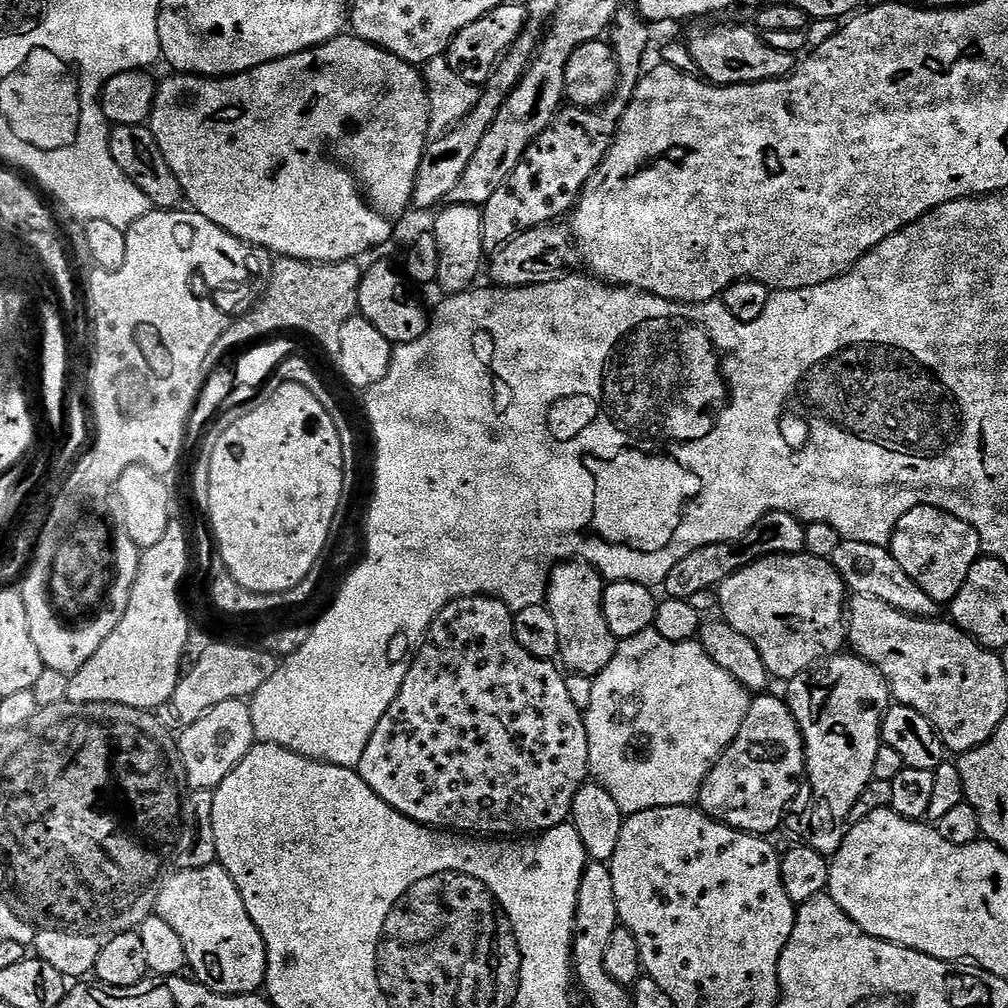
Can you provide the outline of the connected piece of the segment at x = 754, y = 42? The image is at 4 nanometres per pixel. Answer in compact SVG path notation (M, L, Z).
M724 24L713 32L704 32L690 40L688 49L696 63L697 73L708 83L724 90L735 89L737 84L783 80L796 71L798 63L797 53L774 50L755 27L747 28L744 24Z

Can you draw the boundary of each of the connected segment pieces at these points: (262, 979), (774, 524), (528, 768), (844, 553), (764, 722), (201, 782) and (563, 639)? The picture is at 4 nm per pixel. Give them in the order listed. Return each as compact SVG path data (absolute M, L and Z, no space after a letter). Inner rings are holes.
M219 862L205 868L185 868L173 873L169 880L167 877L161 883L160 890L156 893L154 912L169 923L182 938L191 975L199 983L211 988L213 992L220 992L223 996L259 993L268 979L268 951L264 945L263 934L256 929L256 922L250 918L242 902L240 887L234 883L224 865Z
M771 512L758 518L758 522L754 522L754 526L746 530L746 534L742 534L742 538L702 546L686 554L682 562L674 562L674 570L666 574L662 585L663 595L674 600L689 600L702 590L715 589L723 580L730 578L730 574L742 570L755 560L761 560L767 556L798 556L804 552L805 546L805 521L798 519L794 514Z
M463 596L446 605L434 618L420 651L408 667L406 678L398 690L398 698L390 702L390 710L386 710L386 714L382 714L382 722L374 726L374 734L370 734L366 754L362 754L358 769L358 775L368 785L369 792L373 792L376 799L384 801L393 813L432 830L455 830L460 834L536 834L541 830L559 829L571 817L576 792L584 787L590 776L588 735L582 710L570 702L565 673L559 667L556 669L557 665L553 661L540 660L518 646L512 633L513 615L512 609L494 596Z
M841 540L838 550L830 557L830 563L834 570L844 579L844 587L849 593L858 596L873 596L890 606L894 606L899 612L905 612L908 616L923 616L936 618L941 615L941 605L936 603L922 586L918 586L898 566L891 551L885 546L870 546L870 542L854 542L853 540Z
M760 694L748 707L738 738L721 754L700 788L698 807L713 820L767 837L784 820L784 811L800 792L806 776L804 736L787 703Z
M245 701L218 702L194 726L179 733L178 749L184 763L186 784L192 790L214 790L239 768L242 758L253 751L257 743L251 707Z
M561 562L548 577L546 607L554 614L560 639L558 656L561 661L564 659L563 667L569 673L595 678L614 658L618 641L610 626L606 626L602 610L605 587L604 577L591 564L583 562Z

